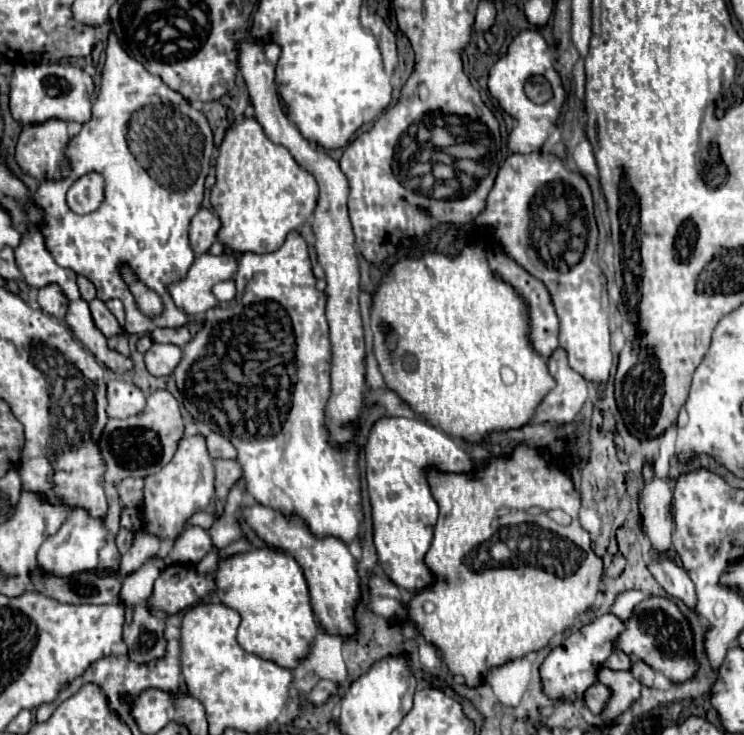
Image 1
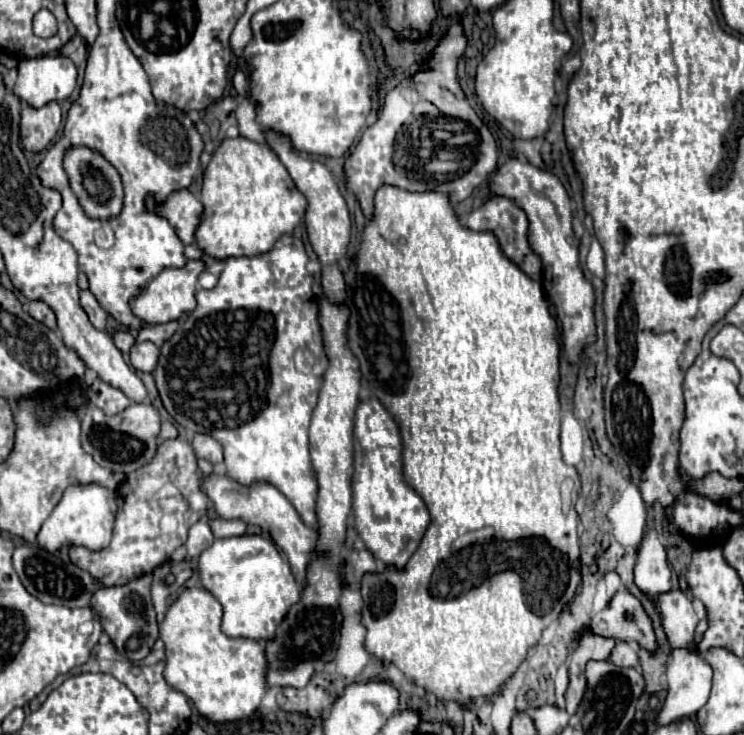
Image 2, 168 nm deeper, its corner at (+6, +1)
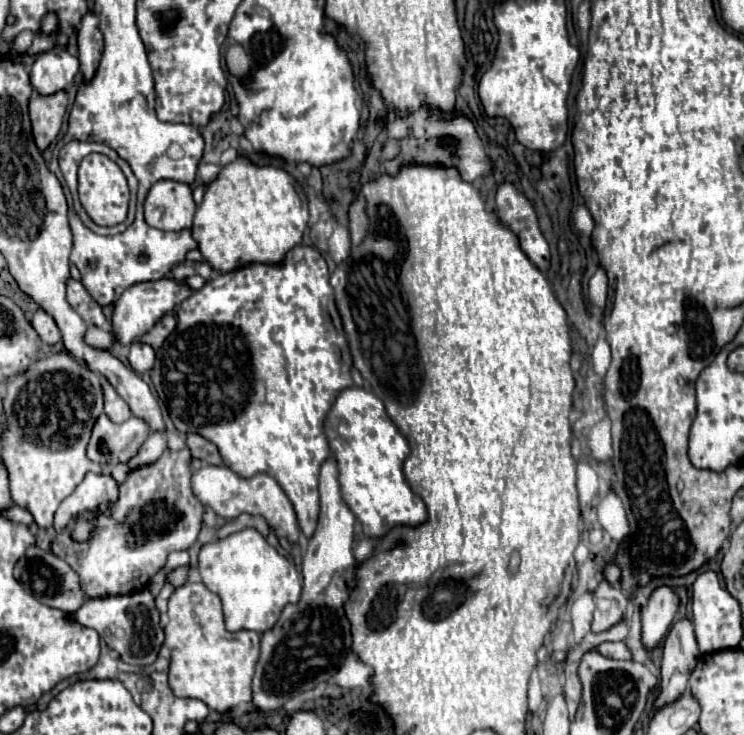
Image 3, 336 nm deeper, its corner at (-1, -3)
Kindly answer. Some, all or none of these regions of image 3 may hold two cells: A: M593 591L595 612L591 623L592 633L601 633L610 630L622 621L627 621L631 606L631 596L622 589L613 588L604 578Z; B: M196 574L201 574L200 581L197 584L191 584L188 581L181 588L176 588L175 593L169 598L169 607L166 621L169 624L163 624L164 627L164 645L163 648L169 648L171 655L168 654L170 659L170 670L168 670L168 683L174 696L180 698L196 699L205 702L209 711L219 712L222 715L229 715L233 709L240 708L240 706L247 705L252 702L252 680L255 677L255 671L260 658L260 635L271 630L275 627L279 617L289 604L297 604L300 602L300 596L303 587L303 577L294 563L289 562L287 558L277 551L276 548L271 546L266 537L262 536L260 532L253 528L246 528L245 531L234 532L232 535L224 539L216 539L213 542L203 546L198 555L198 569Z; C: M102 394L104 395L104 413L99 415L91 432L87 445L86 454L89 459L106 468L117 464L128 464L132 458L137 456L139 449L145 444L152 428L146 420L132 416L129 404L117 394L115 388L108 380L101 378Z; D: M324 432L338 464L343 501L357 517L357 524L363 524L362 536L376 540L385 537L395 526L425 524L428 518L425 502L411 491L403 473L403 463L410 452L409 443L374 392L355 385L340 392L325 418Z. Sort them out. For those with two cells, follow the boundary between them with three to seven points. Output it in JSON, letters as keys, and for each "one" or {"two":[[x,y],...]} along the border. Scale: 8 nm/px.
{"A":"one","B":{"two":[[199,581],[220,599],[224,626],[229,631],[248,629],[259,635]]},"C":{"two":[[103,413],[116,422],[127,419],[131,414]]},"D":"one"}

